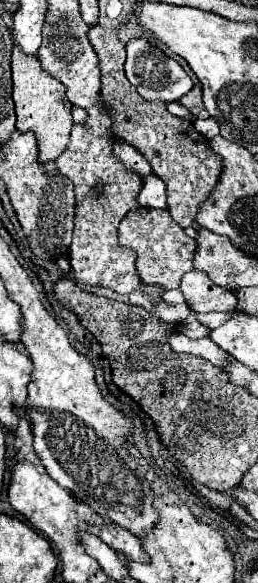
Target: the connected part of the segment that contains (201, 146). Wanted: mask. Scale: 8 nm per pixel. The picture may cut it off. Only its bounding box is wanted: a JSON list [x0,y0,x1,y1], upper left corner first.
[89,26,223,228]

